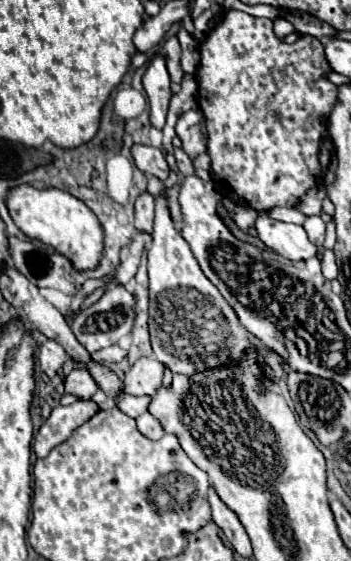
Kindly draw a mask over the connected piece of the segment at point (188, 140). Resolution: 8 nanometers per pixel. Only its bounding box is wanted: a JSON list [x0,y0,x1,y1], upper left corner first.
[175,109,207,159]

